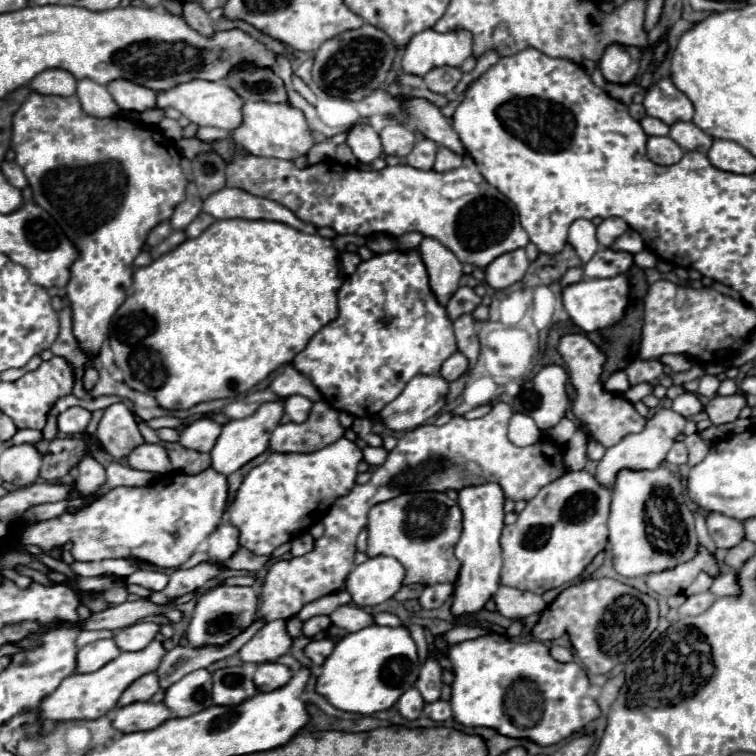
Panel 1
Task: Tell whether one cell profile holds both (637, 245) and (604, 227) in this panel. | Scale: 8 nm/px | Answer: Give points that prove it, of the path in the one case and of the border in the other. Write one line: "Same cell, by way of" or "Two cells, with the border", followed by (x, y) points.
Two cells, with the border (611, 248), (611, 246), (616, 242), (616, 239), (618, 239), (620, 235), (623, 235), (629, 228)

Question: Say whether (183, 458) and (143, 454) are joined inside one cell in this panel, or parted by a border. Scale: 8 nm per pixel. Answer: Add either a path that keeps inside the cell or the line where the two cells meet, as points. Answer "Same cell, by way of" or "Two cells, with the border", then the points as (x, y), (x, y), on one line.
Two cells, with the border (162, 443), (163, 446), (165, 446), (166, 451), (168, 452), (169, 458), (171, 459), (171, 462), (173, 464), (174, 471)

